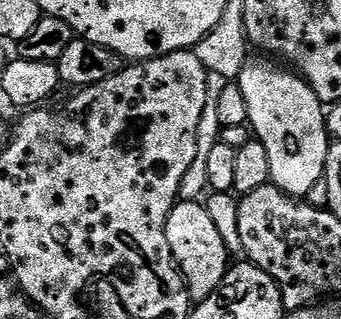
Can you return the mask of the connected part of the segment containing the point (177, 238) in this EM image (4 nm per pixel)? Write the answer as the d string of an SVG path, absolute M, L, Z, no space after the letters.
M195 200L177 203L166 222L166 238L170 242L172 257L188 287L188 299L199 302L210 298L214 290L224 281L230 267L230 253L226 242L222 242L222 234L218 234L218 226L214 226L214 218L210 218L207 207Z

